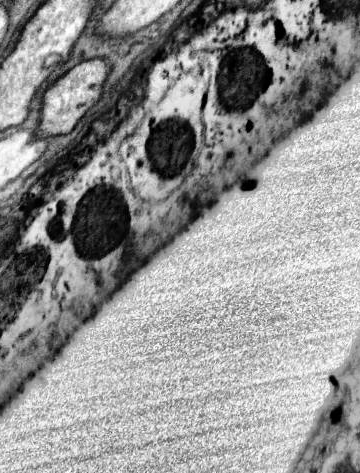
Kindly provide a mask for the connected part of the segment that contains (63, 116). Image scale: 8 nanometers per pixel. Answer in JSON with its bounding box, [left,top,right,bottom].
[36,58,110,136]

